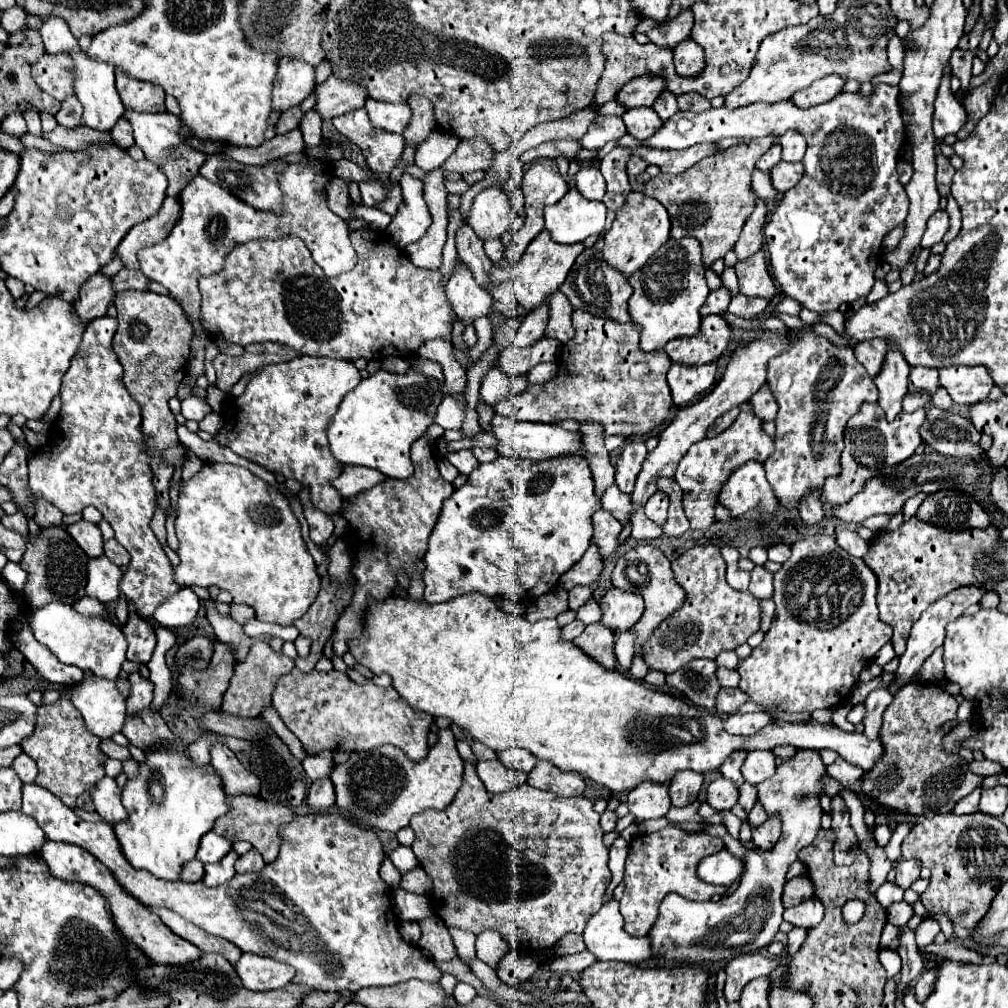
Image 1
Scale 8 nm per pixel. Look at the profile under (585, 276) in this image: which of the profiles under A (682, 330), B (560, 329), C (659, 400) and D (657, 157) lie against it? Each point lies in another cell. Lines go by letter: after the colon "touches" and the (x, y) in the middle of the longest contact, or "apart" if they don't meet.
A: touches (628, 298)
B: touches (567, 299)
C: touches (601, 316)
D: apart

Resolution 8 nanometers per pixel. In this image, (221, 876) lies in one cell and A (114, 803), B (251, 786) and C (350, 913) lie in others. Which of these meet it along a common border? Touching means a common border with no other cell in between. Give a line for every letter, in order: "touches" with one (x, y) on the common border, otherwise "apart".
A: apart
B: apart
C: touches (217, 885)

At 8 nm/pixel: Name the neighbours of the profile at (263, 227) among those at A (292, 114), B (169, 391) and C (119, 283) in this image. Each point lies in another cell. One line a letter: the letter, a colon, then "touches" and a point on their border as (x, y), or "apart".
A: apart
B: touches (180, 307)
C: touches (144, 274)

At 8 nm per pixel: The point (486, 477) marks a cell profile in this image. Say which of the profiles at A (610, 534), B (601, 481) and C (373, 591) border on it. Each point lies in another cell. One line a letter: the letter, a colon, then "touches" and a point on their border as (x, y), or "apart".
A: touches (591, 523)
B: touches (592, 478)
C: touches (436, 521)

